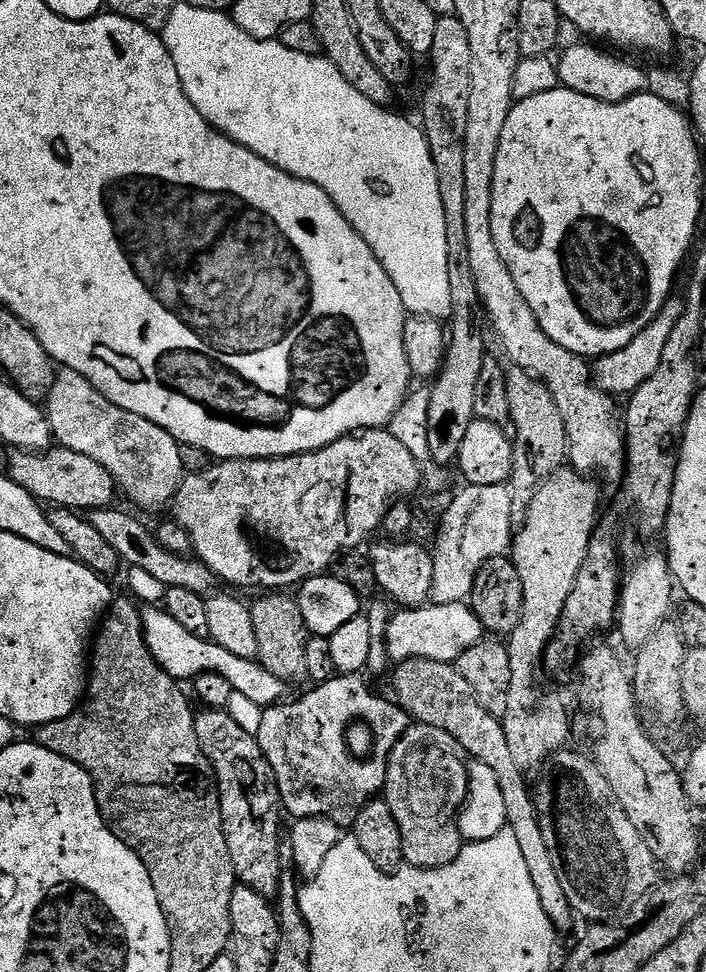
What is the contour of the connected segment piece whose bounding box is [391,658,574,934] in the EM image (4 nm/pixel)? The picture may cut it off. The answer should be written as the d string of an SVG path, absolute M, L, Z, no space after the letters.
M414 658L399 661L395 668L391 673L392 688L396 691L394 696L409 717L426 726L446 730L446 734L457 740L472 760L486 762L486 766L494 770L498 786L502 786L502 798L506 801L508 828L514 838L518 838L522 858L526 858L526 866L530 869L530 878L534 881L534 890L538 890L542 908L546 910L546 918L550 918L557 933L570 931L572 920L574 921L570 898L566 898L566 890L562 890L562 882L558 879L558 870L554 870L554 858L550 858L550 849L546 847L546 838L543 837L544 831L540 825L540 810L533 789L528 789L528 784L524 781L525 769L518 766L506 742L503 723L480 705L474 690L470 690L470 682L466 682L466 678L462 678L460 671L452 664Z

